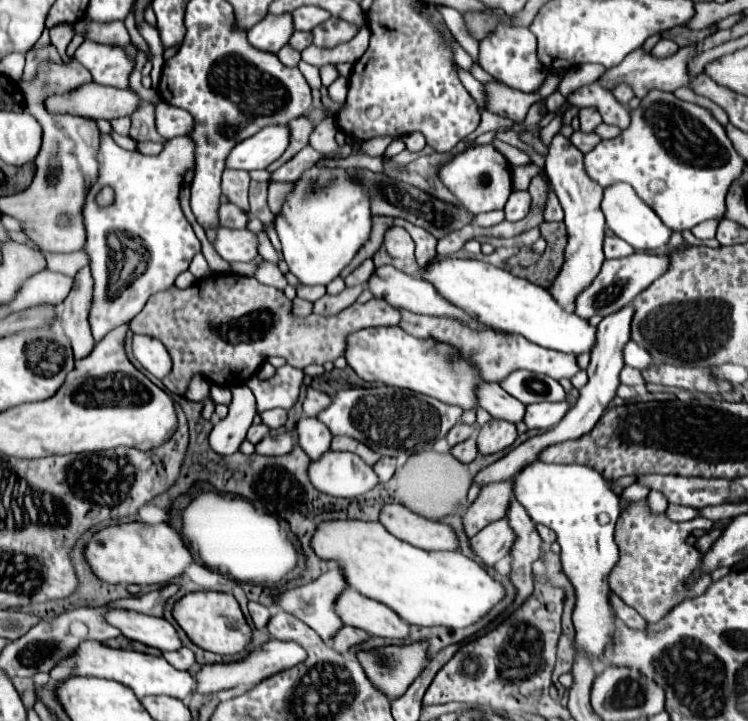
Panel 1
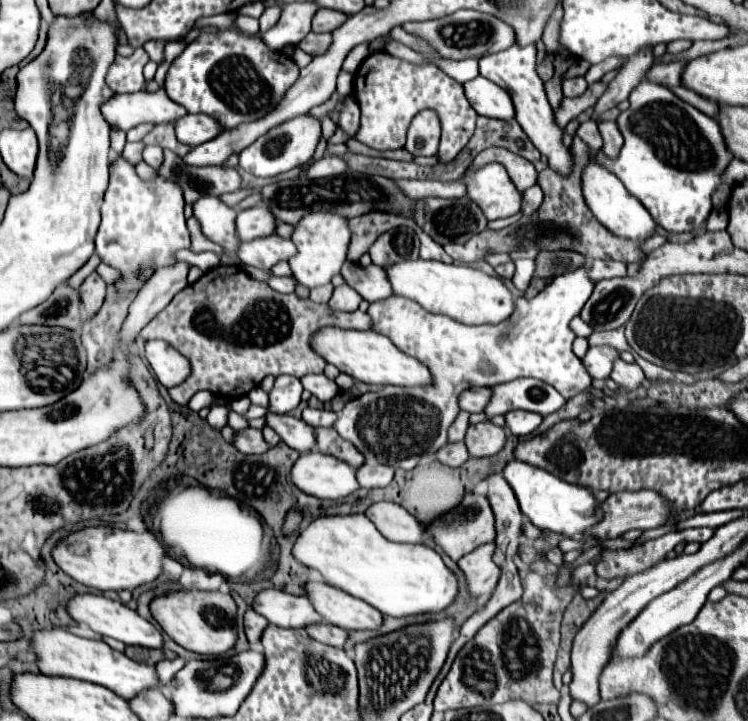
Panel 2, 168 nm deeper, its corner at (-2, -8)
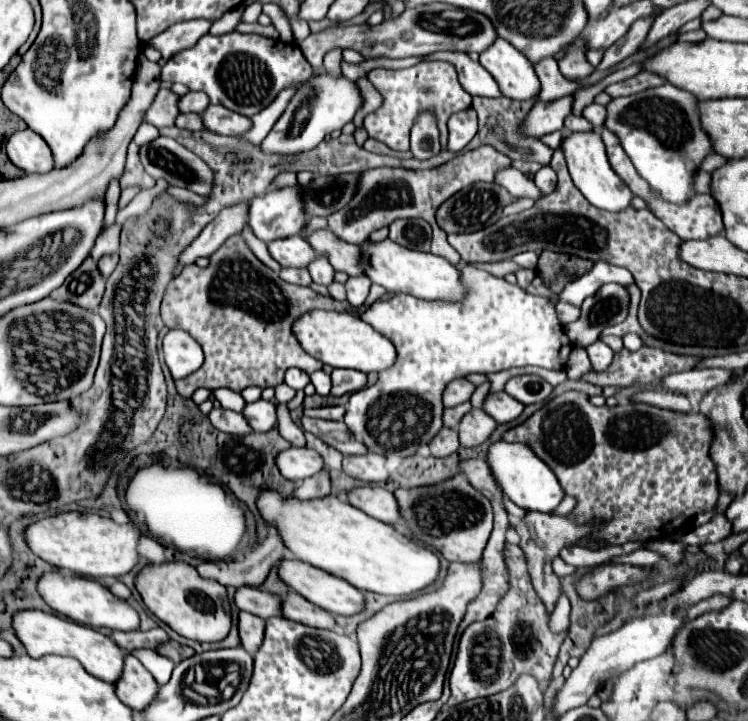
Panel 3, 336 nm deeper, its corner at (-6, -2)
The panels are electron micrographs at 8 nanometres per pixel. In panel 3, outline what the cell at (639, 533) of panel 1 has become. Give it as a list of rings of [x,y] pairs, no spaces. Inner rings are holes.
[[[718,513],[708,523],[688,531],[682,537],[682,541],[686,545],[704,545],[704,543],[716,543],[716,541],[728,537],[730,533],[732,533],[732,523],[726,519],[724,513]]]

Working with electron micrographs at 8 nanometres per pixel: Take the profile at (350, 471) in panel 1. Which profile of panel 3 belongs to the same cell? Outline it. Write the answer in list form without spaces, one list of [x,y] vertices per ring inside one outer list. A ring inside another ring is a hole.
[[[290,447],[280,451],[276,455],[276,465],[286,479],[306,479],[324,467],[322,457],[308,447]]]

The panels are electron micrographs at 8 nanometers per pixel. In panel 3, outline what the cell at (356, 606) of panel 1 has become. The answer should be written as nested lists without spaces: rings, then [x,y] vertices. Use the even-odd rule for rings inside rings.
[[[282,559],[278,563],[278,575],[296,593],[304,595],[310,603],[326,609],[332,615],[354,615],[354,613],[360,613],[362,607],[364,607],[364,597],[356,587],[352,587],[348,581],[342,581],[340,577],[334,577],[334,575],[330,575],[330,573],[318,569],[318,567],[312,567],[304,561]]]

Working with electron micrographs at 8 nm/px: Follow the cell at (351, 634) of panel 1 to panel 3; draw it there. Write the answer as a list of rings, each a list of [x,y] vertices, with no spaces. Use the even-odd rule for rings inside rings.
[[[288,589],[286,597],[282,597],[282,617],[304,623],[308,627],[318,627],[318,629],[336,629],[334,617],[312,605],[310,601],[306,601],[302,595],[294,593],[292,589]]]

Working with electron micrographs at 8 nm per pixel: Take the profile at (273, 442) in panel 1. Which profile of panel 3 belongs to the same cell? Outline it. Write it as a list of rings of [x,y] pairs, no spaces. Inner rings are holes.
[[[214,407],[208,413],[208,419],[216,429],[220,429],[224,433],[232,433],[232,435],[248,435],[248,433],[252,433],[252,427],[248,425],[248,421],[244,421],[244,417],[240,417],[240,413],[236,413],[236,411]]]

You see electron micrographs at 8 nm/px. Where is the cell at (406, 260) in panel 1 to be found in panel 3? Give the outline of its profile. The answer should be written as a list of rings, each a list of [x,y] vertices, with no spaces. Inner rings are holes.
[[[396,219],[390,225],[390,239],[414,251],[430,251],[432,227],[424,219]]]

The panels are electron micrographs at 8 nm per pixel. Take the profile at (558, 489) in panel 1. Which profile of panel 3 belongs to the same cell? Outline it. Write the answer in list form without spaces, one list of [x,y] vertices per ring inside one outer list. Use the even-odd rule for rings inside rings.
[[[506,441],[492,443],[488,447],[488,467],[492,469],[492,477],[496,477],[496,485],[500,485],[500,491],[522,509],[550,513],[552,509],[558,507],[558,503],[564,497],[564,491],[556,475],[524,443],[506,443]]]

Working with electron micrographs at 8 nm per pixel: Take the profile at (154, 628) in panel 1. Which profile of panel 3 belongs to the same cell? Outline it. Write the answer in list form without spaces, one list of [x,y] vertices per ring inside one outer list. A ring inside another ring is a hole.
[[[44,573],[40,577],[40,595],[44,601],[60,615],[72,619],[74,623],[80,625],[90,625],[90,627],[108,627],[108,629],[118,629],[118,631],[134,631],[140,625],[138,613],[122,599],[114,597],[104,585],[100,585],[94,579],[78,577],[74,573]]]

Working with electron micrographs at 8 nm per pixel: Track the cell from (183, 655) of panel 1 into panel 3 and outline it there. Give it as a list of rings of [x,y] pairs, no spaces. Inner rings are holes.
[[[134,649],[130,653],[152,673],[152,677],[158,681],[158,685],[168,683],[172,669],[174,669],[174,663],[168,657],[162,657],[154,649]]]

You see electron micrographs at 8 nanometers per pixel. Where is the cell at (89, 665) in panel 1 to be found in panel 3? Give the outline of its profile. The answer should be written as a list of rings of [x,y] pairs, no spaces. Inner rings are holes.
[[[28,609],[24,613],[16,613],[16,617],[12,617],[12,627],[14,627],[16,637],[24,645],[26,653],[34,659],[40,659],[44,655],[74,657],[84,665],[84,669],[90,675],[104,679],[106,683],[116,683],[120,677],[122,665],[124,665],[124,651],[114,641],[110,641],[106,635],[102,635],[100,631],[96,631],[92,627],[84,627],[70,619],[60,619],[58,615],[52,615],[52,613],[28,611]]]

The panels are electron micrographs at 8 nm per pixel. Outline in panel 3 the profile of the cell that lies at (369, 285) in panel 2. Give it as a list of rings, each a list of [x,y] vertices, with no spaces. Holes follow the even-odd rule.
[[[330,229],[312,231],[310,235],[306,235],[306,241],[312,245],[316,255],[328,257],[330,265],[336,271],[346,271],[350,277],[364,275],[362,267],[360,267],[360,249],[358,249],[358,245],[340,241],[340,237],[330,233]]]

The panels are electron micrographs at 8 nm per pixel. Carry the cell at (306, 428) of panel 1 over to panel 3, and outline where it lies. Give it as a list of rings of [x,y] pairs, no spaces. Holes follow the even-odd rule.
[[[260,399],[254,403],[246,403],[242,415],[250,421],[254,431],[268,431],[276,425],[276,407],[272,405],[272,401]]]

